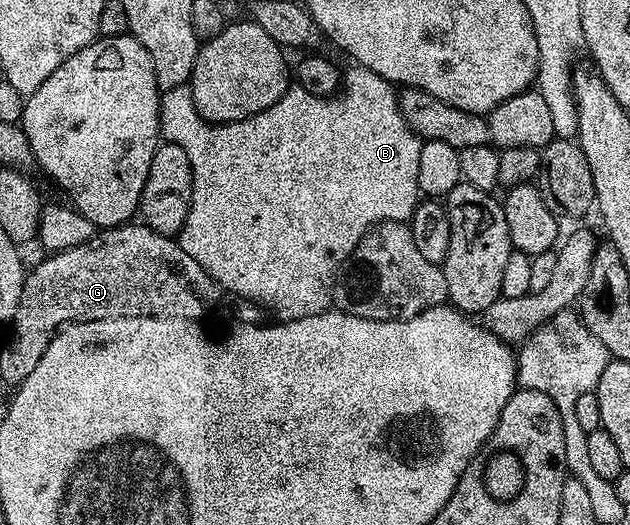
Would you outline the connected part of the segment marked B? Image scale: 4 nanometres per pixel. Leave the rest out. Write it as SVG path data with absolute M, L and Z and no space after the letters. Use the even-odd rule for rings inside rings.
M352 64L350 68L351 70L349 70L348 73L344 72L342 74L341 88L330 97L318 97L309 91L305 91L298 83L295 83L287 88L285 95L281 99L277 99L277 103L273 103L273 107L269 107L265 111L257 111L257 115L249 115L245 119L237 119L236 121L220 121L218 123L206 121L206 119L204 119L197 111L197 107L193 103L190 84L162 90L159 99L159 131L162 140L166 143L177 143L179 147L184 148L185 153L189 155L189 167L193 167L193 199L191 200L191 206L189 207L189 215L177 234L179 246L181 246L187 254L193 255L193 259L197 259L197 263L201 263L201 267L217 284L219 284L220 289L226 291L228 294L236 293L237 296L244 297L247 301L256 301L257 304L264 305L264 307L275 316L272 318L278 319L279 321L296 321L297 319L305 319L309 315L328 312L333 305L333 290L335 287L337 270L340 268L341 263L346 261L348 255L350 255L350 253L361 243L363 236L368 233L370 229L381 224L382 221L410 222L412 215L415 214L415 207L421 200L419 184L417 183L417 162L421 155L423 141L420 136L411 129L409 123L406 122L402 111L399 109L400 94L397 92L396 86L392 85L391 82L386 81L381 75L377 75L377 71L369 71L369 67L365 67L364 65Z

